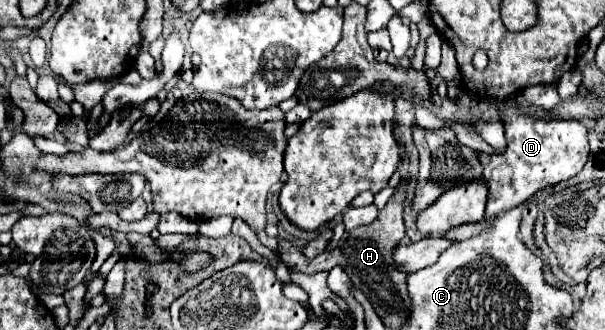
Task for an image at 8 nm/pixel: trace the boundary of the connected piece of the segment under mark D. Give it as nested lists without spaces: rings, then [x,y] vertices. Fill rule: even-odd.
[[[503,106],[501,114],[507,120],[505,154],[497,156],[497,154],[476,151],[479,162],[483,164],[483,178],[487,180],[487,186],[489,186],[489,200],[487,200],[487,210],[485,210],[487,216],[503,214],[523,204],[527,198],[535,196],[539,190],[573,178],[575,174],[583,170],[583,166],[587,164],[587,156],[589,156],[587,126],[583,122],[533,120],[513,110],[511,106]]]

